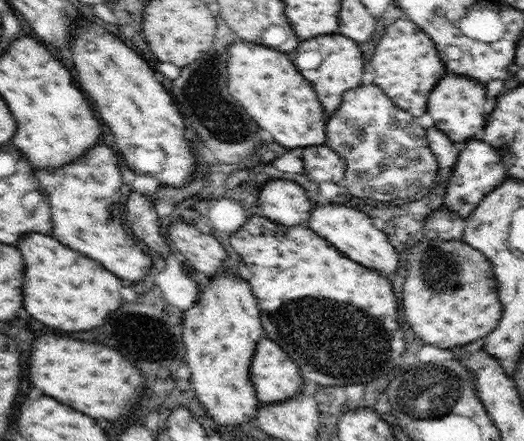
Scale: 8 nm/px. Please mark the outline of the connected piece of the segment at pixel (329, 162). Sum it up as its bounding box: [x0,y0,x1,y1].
[301,145,345,184]

